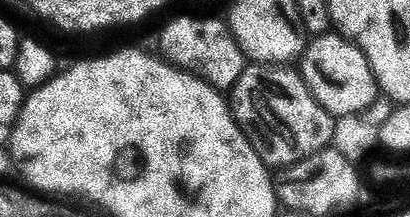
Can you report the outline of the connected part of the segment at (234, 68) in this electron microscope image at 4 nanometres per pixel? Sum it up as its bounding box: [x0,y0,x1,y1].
[159,17,245,91]

